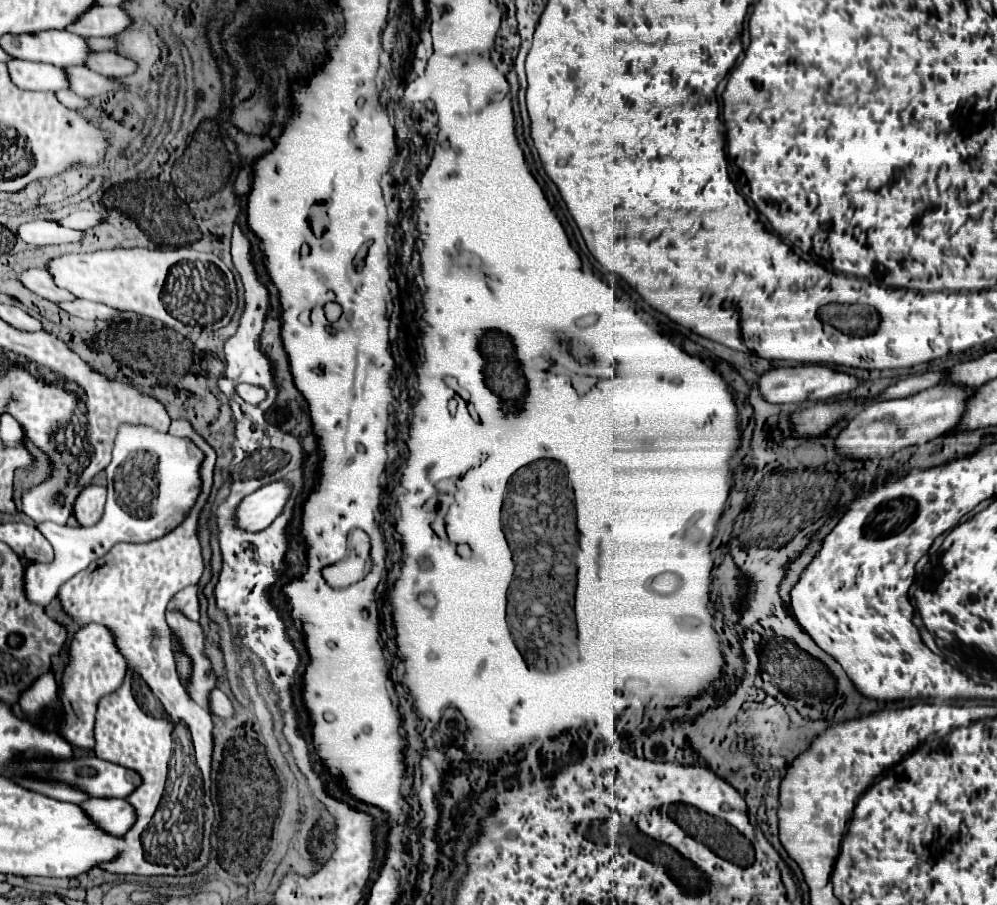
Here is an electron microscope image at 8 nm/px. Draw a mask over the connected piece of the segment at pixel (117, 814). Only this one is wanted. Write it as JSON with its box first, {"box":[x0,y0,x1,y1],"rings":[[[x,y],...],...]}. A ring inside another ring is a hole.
{"box":[81,798,137,836],"rings":[[[89,798],[81,804],[81,808],[95,820],[99,828],[115,836],[123,836],[137,820],[137,812],[125,798]]]}

